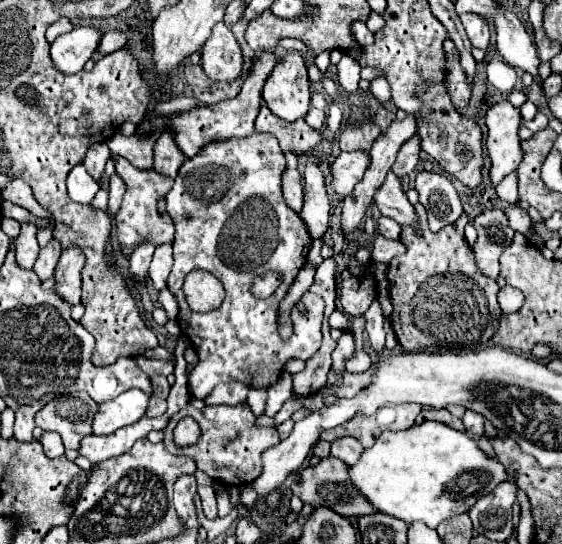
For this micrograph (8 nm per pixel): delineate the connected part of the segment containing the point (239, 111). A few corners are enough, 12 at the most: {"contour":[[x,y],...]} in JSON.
{"contour":[[262,50],[236,98],[172,116],[192,158],[210,142],[254,134],[262,84],[276,64]]}

